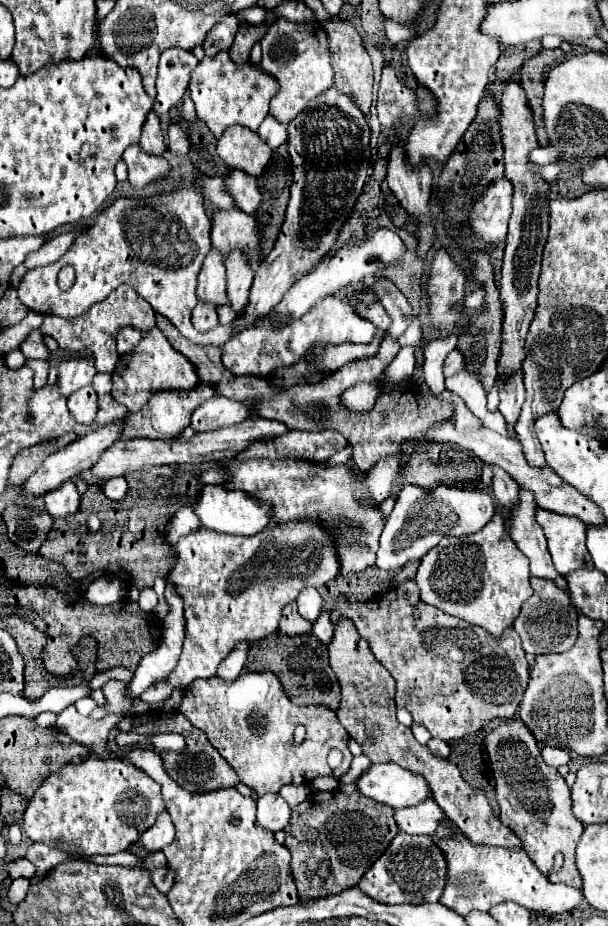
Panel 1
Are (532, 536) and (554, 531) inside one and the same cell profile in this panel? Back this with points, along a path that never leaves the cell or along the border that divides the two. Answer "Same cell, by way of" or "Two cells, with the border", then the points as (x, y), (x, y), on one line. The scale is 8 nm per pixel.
Two cells, with the border (537, 507), (535, 519), (542, 527), (546, 537), (553, 565), (556, 567), (558, 574), (566, 576)

